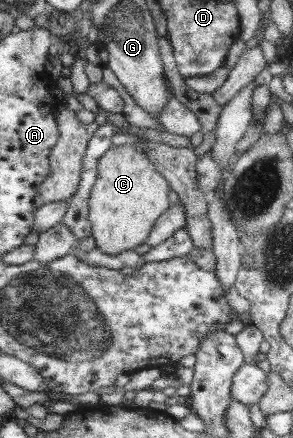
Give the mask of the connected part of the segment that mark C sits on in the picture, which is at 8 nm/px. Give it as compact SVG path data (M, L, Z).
M136 144L111 145L102 154L98 170L99 179L89 202L89 219L93 226L92 236L95 239L96 248L108 255L116 255L122 251L133 250L134 247L144 244L149 232L153 230L153 224L157 222L158 215L162 216L169 209L169 183L161 173L155 171L154 164L151 163L149 157L140 148L136 148Z

